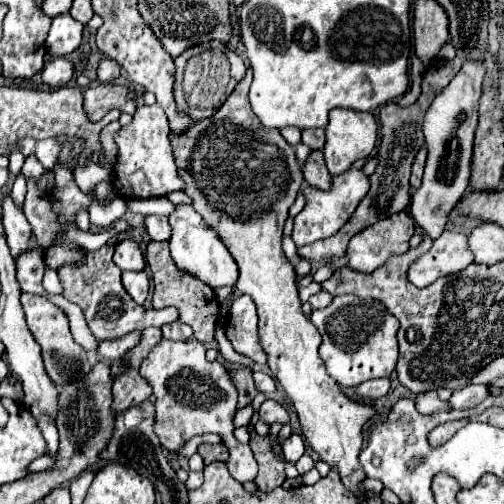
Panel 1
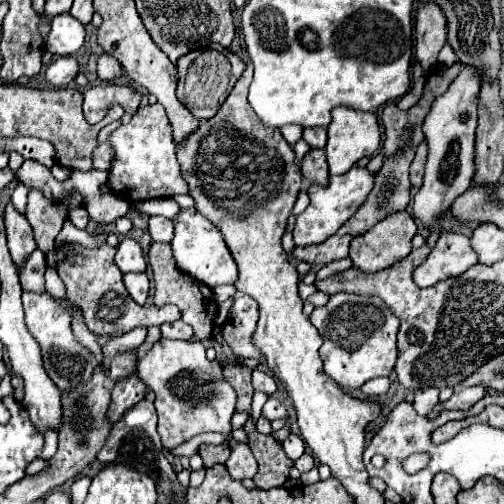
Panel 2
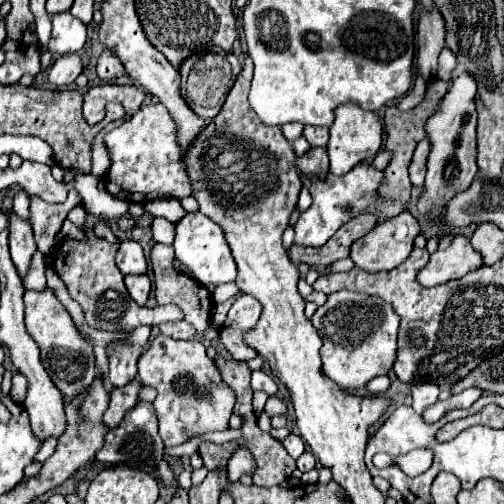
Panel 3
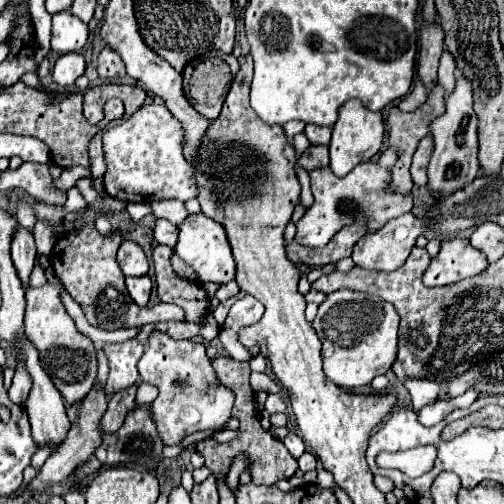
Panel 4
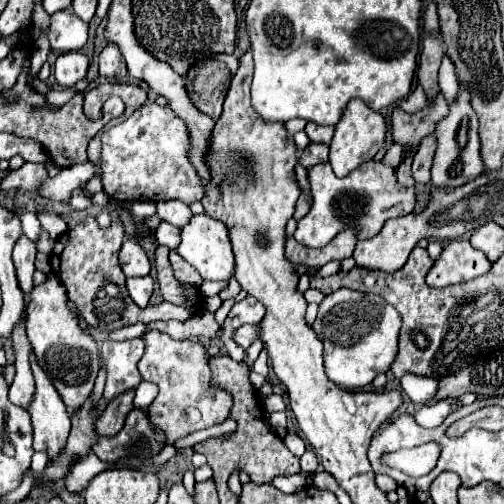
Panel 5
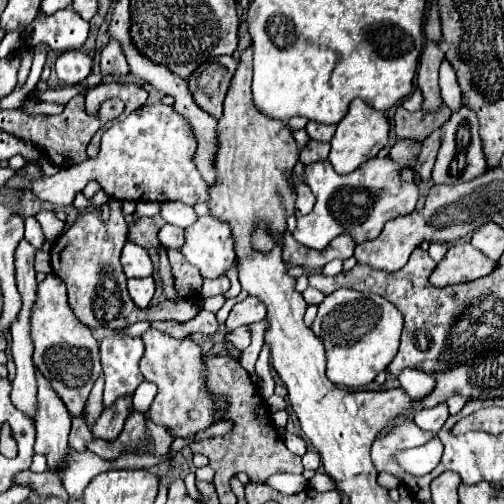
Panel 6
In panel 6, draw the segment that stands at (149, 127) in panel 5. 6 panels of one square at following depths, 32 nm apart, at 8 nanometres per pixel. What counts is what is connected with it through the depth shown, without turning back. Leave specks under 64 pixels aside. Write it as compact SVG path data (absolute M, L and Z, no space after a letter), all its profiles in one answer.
M162 102L144 104L102 134L102 146L96 158L60 168L54 176L48 178L34 178L28 190L42 202L50 202L54 206L70 206L74 196L82 192L88 182L98 182L110 198L122 202L178 200L194 206L198 202L208 202L208 184L204 184L194 164L194 152L196 138L184 116Z

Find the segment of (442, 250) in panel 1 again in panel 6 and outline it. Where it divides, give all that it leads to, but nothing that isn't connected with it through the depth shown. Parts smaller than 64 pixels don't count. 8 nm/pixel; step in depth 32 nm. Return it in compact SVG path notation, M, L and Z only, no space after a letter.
M454 242L448 248L448 256L432 272L430 282L434 286L462 284L492 274L496 266L498 260L490 260L468 242Z

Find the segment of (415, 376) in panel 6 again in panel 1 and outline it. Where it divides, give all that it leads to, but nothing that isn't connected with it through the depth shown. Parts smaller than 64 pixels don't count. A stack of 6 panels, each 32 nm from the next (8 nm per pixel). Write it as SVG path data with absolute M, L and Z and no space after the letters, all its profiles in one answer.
M431 390L423 394L418 394L415 398L416 408L421 414L431 414L433 412L451 410L448 401L441 401L437 391Z

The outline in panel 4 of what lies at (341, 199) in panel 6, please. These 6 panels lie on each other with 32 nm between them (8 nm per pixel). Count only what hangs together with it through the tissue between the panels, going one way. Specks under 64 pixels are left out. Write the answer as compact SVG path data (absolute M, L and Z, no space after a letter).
M376 162L358 164L348 176L342 176L342 178L334 176L328 166L316 168L316 170L310 170L310 182L312 182L314 204L306 210L306 214L296 224L296 242L310 248L326 246L338 230L358 220L364 220L366 234L372 234L380 230L386 224L386 220L398 218L410 212L414 206L412 192L398 194L390 190L392 172L390 168L382 168Z

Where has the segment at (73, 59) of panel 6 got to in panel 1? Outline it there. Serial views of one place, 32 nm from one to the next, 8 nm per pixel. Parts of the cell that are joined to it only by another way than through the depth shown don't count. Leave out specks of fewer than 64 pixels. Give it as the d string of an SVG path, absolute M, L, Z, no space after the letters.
M52 58L44 64L42 70L42 82L46 82L52 88L60 88L66 82L70 82L74 76L74 62L68 58Z

